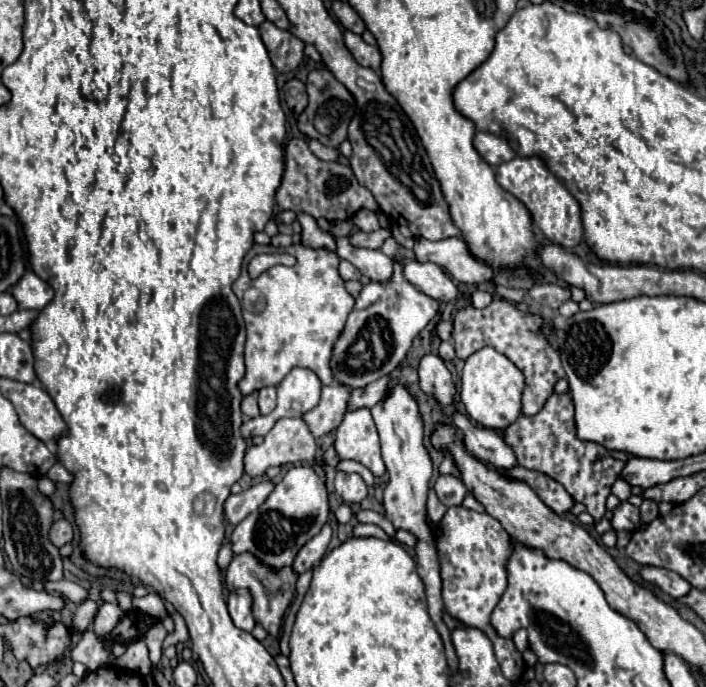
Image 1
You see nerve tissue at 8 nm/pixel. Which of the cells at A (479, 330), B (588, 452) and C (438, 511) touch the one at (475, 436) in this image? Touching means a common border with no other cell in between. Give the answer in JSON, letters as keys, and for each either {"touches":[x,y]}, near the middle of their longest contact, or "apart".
{"A":"apart","B":{"touches":[510,448]},"C":"apart"}

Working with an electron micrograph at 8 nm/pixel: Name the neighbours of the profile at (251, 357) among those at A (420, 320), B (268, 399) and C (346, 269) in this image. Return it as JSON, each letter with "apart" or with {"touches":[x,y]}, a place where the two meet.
{"A":{"touches":[335,340]},"B":{"touches":[264,386]},"C":{"touches":[338,272]}}

